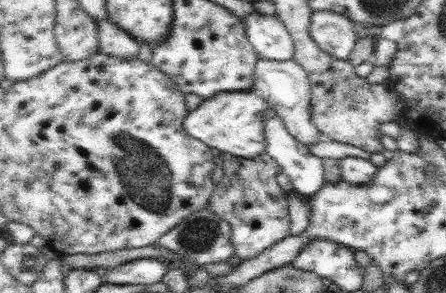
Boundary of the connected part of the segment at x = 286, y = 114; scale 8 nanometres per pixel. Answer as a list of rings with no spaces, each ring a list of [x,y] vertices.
[[[263,57],[257,66],[256,81],[256,90],[261,92],[278,113],[279,122],[286,126],[289,136],[308,146],[321,142],[322,132],[313,116],[313,82],[303,65],[296,59],[277,61]]]

